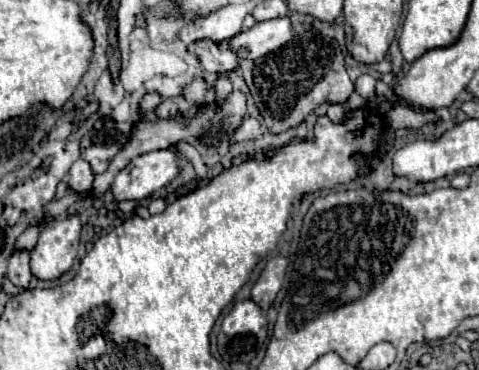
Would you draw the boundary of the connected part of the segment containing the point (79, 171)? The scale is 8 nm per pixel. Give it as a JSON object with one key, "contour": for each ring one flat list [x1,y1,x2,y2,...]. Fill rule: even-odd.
{"contour":[[76,160,70,168,70,174,68,174,68,184,72,190,76,192,86,192,92,188,92,182,94,182,94,174,92,174,92,168,86,160]]}

